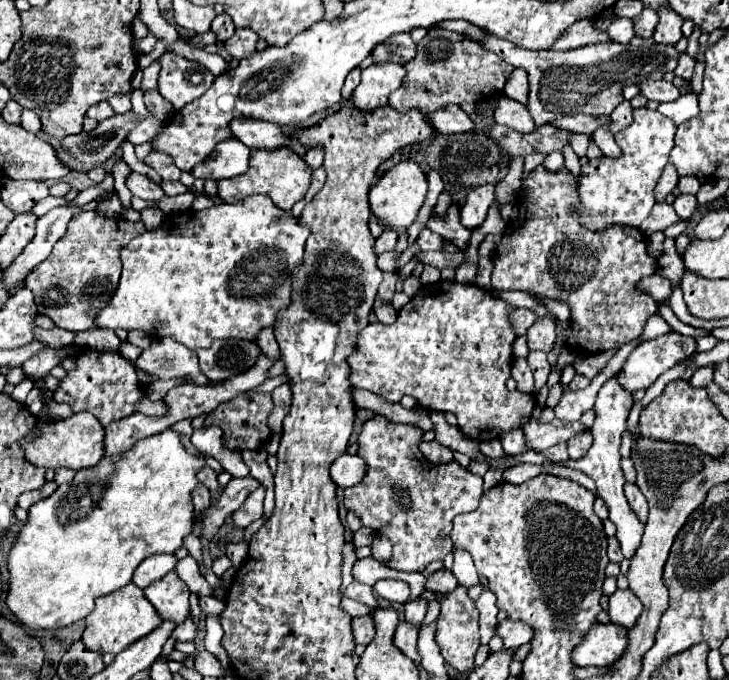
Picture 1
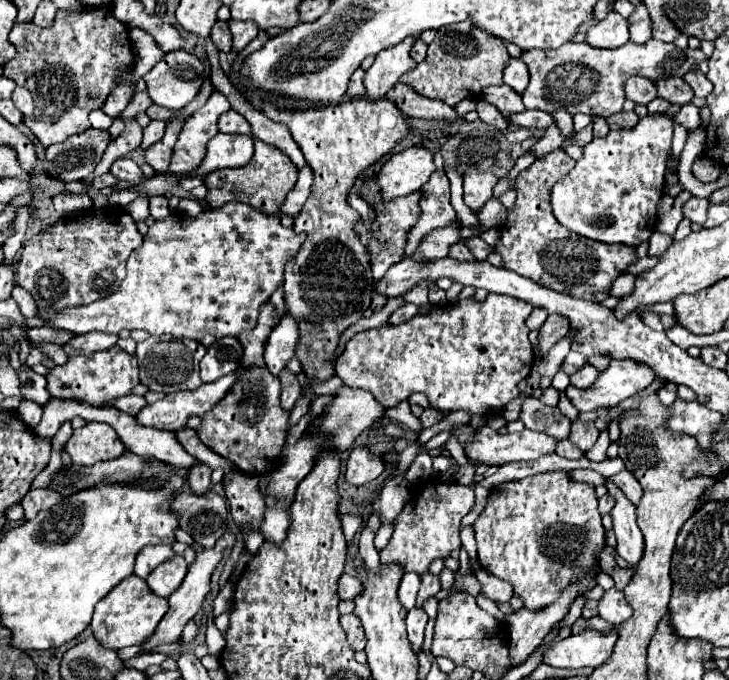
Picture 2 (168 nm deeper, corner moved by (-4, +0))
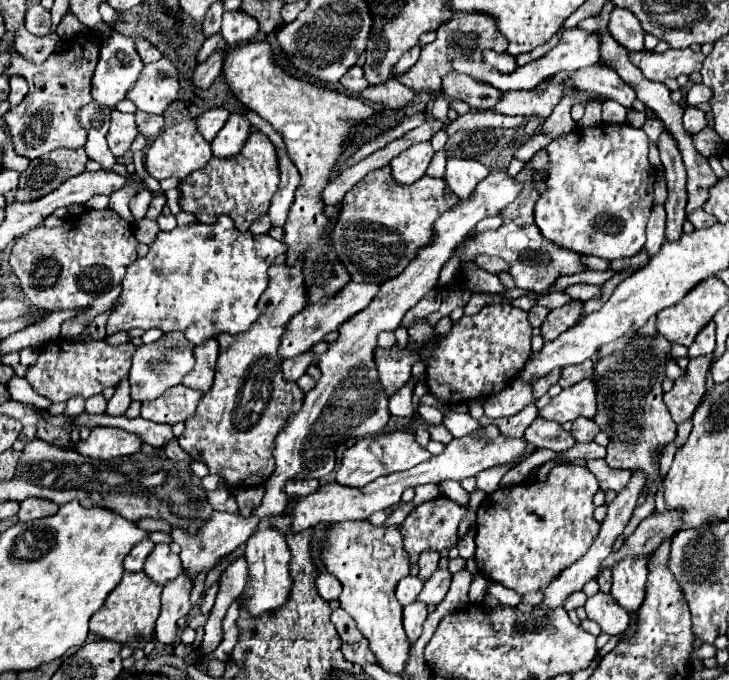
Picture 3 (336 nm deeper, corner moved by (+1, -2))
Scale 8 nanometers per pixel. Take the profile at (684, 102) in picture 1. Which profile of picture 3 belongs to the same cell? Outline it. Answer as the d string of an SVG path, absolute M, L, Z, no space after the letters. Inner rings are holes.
M688 107L688 109L684 111L682 123L684 123L684 129L686 129L690 135L698 133L698 131L700 131L700 129L706 125L704 111L700 111L700 109L696 109L696 107Z

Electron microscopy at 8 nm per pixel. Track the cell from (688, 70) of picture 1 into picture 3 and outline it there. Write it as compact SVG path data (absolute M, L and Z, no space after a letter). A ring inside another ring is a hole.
M696 83L690 91L688 91L688 103L690 105L698 105L698 103L704 103L704 101L708 101L710 99L710 95L712 95L712 91L706 87L706 85L702 85L702 83Z

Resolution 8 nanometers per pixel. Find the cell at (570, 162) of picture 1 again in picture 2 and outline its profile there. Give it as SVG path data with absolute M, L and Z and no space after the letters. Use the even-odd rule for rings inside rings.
M501 85L501 87L489 87L481 91L481 99L495 105L505 117L509 117L511 113L519 113L525 109L522 97L519 93L515 93L513 89L509 89L509 85Z

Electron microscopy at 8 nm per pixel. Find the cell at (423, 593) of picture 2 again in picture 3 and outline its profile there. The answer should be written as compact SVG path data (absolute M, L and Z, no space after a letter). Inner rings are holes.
M426 551L424 555L420 555L420 561L418 561L418 567L420 567L418 579L420 581L428 581L432 577L432 573L438 569L438 559L440 555L436 551Z

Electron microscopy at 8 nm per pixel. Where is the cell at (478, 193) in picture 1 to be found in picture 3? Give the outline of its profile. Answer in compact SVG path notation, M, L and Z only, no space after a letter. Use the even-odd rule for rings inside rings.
M448 159L444 181L460 199L468 199L476 185L488 175L488 167L474 159Z

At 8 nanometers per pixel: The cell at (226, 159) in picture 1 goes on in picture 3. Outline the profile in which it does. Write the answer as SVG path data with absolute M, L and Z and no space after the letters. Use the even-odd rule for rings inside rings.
M232 113L228 123L212 141L212 155L218 159L230 159L240 153L248 139L248 119L242 113Z

